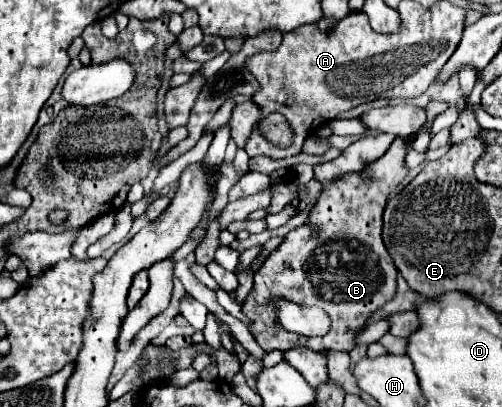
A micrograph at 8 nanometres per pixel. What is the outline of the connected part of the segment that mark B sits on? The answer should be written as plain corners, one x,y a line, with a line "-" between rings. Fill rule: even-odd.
394,139
386,155
370,163
362,173
346,173
338,181
326,183
308,221
290,231
284,243
274,249
256,271
254,289
242,305
242,311
252,321
252,333
264,351
308,347
316,351
350,353
356,347
356,335
370,315
394,299
398,271
382,241
382,211
388,195
408,173
402,165
406,151
406,139
-
272,297
322,307
330,317
330,331
324,337
288,333
278,317
272,315

